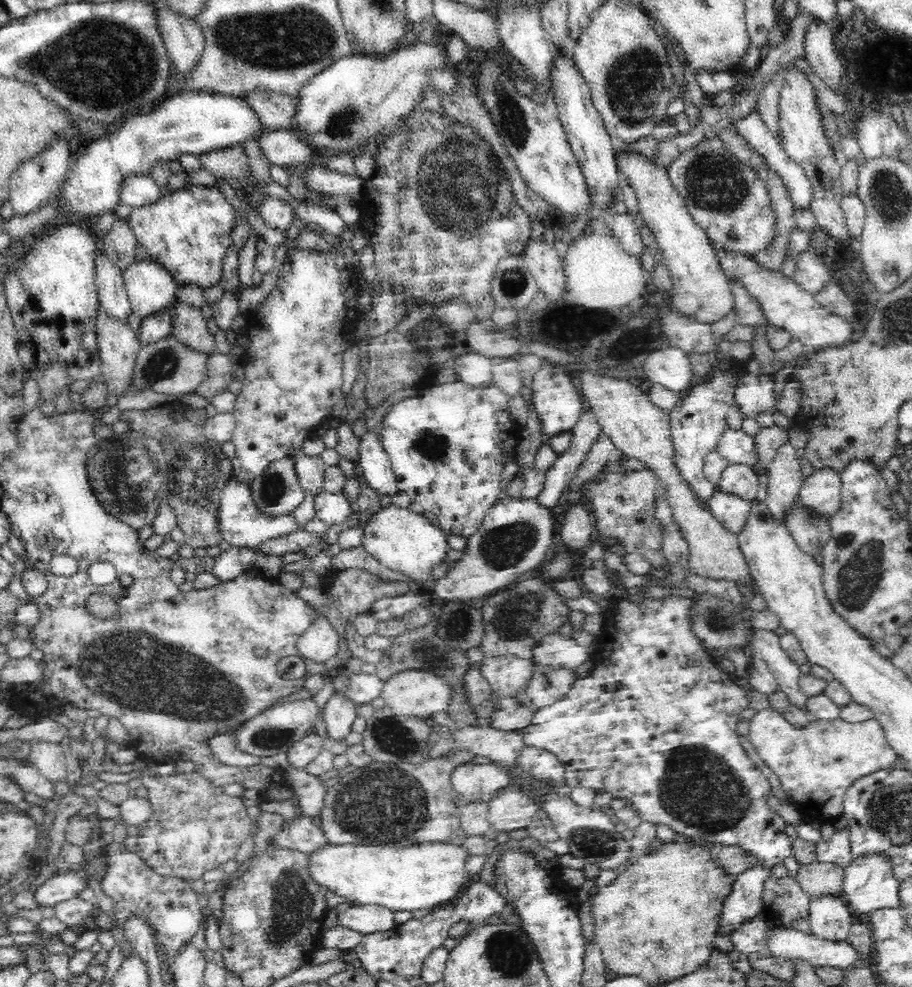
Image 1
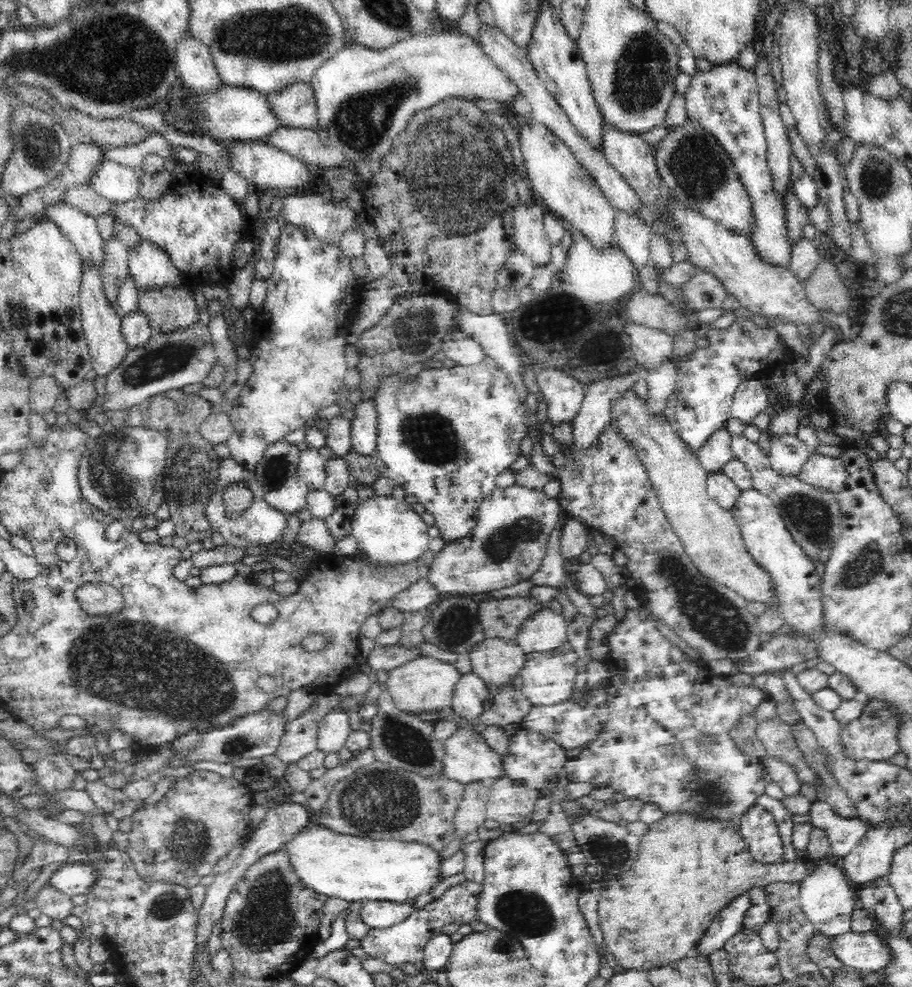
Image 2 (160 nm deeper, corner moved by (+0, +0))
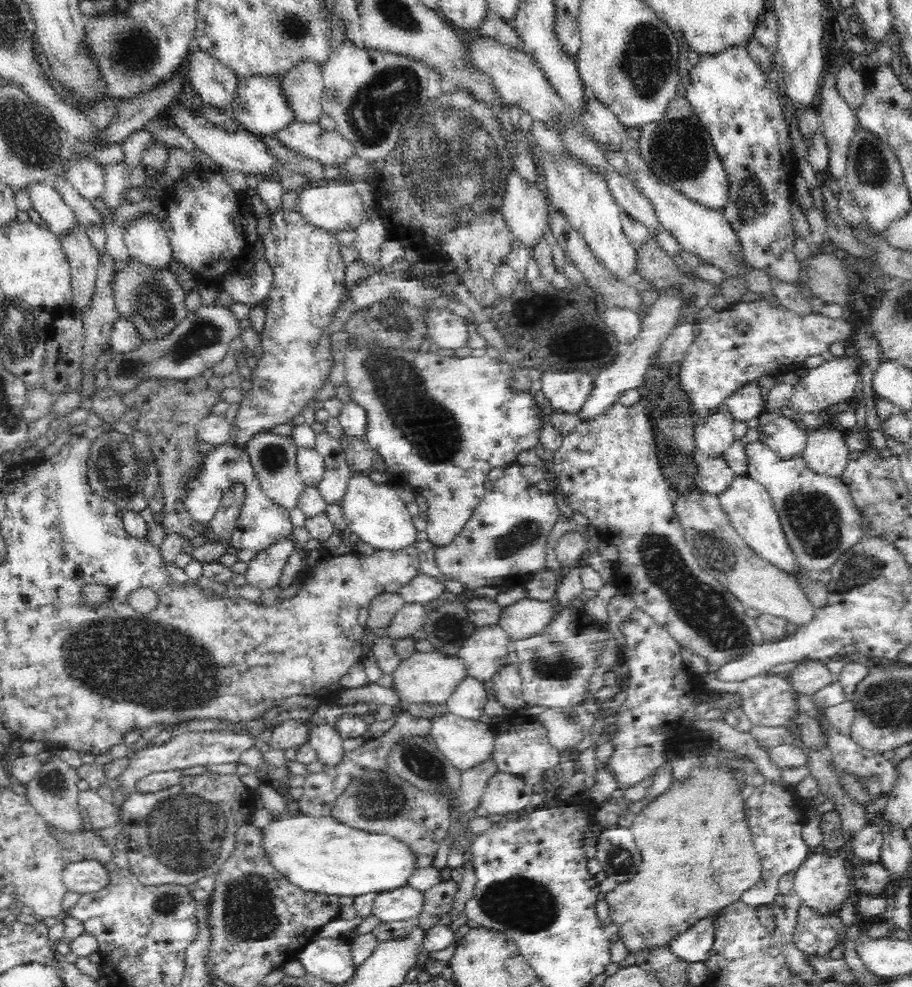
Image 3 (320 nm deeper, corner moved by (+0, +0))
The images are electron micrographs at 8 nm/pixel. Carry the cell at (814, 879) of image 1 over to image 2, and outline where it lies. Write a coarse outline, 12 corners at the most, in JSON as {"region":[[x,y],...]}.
{"region":[[666,814],[598,898],[610,956],[654,971],[699,954],[723,908],[804,882],[736,826]]}

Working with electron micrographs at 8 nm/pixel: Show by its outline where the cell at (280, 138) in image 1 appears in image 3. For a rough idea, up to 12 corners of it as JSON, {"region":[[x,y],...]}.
{"region":[[292,122],[275,136],[324,167],[343,167],[352,144],[318,123]]}

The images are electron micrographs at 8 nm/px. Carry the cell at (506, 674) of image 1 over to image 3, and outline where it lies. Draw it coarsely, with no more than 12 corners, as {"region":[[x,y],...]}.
{"region":[[500,626],[477,627],[457,653],[467,675],[492,680],[509,664]]}

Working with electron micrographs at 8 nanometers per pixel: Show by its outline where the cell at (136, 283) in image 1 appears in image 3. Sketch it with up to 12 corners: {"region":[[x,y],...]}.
{"region":[[157,217],[124,229],[132,263],[161,272],[173,250]]}

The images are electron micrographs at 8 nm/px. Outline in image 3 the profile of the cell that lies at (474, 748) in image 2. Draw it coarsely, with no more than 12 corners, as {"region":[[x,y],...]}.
{"region":[[447,711],[435,746],[458,771],[493,760],[492,725]]}

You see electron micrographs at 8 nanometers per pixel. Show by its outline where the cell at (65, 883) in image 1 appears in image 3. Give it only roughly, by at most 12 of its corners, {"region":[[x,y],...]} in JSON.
{"region":[[95,860],[67,863],[62,880],[68,892],[104,888],[109,874]]}

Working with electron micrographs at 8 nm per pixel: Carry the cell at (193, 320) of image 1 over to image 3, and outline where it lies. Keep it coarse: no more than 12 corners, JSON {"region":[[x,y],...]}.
{"region":[[132,263],[116,276],[120,316],[143,339],[189,317],[170,269]]}

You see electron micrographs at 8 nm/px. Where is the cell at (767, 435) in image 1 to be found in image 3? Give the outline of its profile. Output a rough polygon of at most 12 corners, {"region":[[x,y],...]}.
{"region":[[865,331],[854,356],[835,357],[797,380],[796,414],[824,412],[852,397],[862,362],[879,358]]}

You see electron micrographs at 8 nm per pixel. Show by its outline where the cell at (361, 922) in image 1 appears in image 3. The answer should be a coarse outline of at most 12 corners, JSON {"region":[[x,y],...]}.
{"region":[[406,886],[376,895],[378,922],[416,916],[423,893]]}

